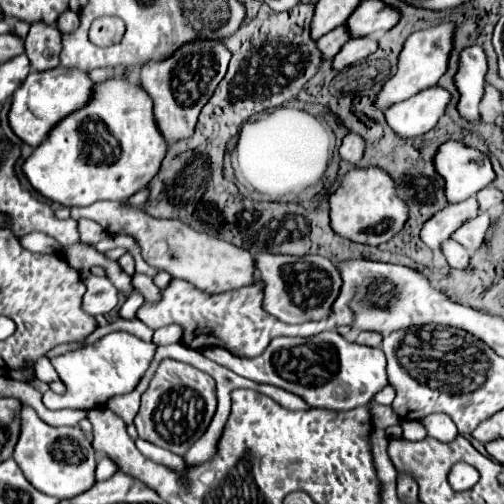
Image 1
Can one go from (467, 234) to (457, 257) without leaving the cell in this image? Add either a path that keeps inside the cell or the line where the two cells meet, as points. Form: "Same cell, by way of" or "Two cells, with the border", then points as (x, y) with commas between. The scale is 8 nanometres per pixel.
Two cells, with the border (451, 238), (456, 243), (460, 243), (462, 247), (465, 247), (468, 251), (471, 251), (472, 253)

